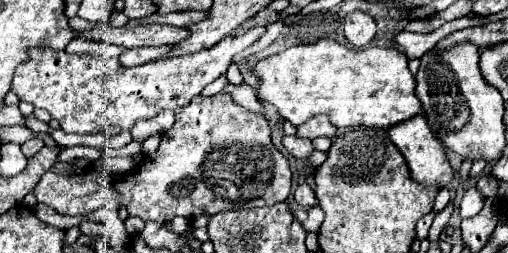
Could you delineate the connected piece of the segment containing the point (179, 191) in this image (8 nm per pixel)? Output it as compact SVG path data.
M220 92L210 98L194 96L188 106L178 108L174 126L162 134L160 146L152 154L142 156L136 170L128 174L108 174L98 164L80 168L72 166L70 162L56 162L40 178L34 188L34 194L40 204L46 204L58 214L66 216L88 214L100 206L110 206L114 210L120 210L124 206L130 216L138 216L144 222L152 220L166 224L176 216L194 220L204 212L212 216L220 210L272 206L284 202L290 194L290 182L292 172L288 168L288 160L274 148L266 118L262 114L236 106L228 92Z

